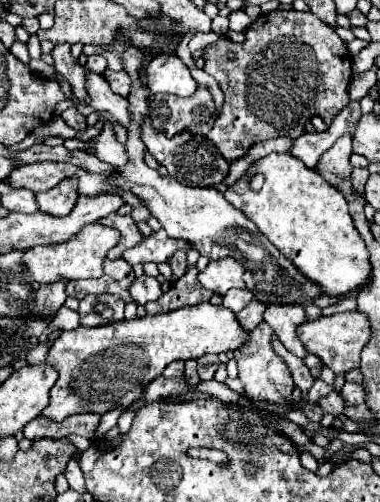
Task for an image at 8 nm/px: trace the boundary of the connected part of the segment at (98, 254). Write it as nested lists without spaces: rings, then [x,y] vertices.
[[[86,225],[80,229],[70,241],[46,247],[28,249],[22,255],[22,265],[34,275],[38,283],[56,283],[56,281],[70,281],[70,279],[90,279],[102,275],[102,261],[106,253],[118,243],[118,231],[104,225]]]

